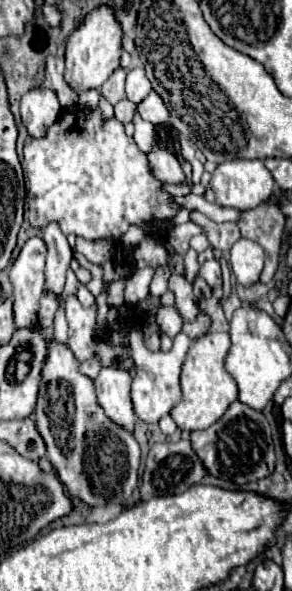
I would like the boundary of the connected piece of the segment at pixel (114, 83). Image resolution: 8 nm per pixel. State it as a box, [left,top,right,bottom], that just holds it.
[99,69,127,105]

